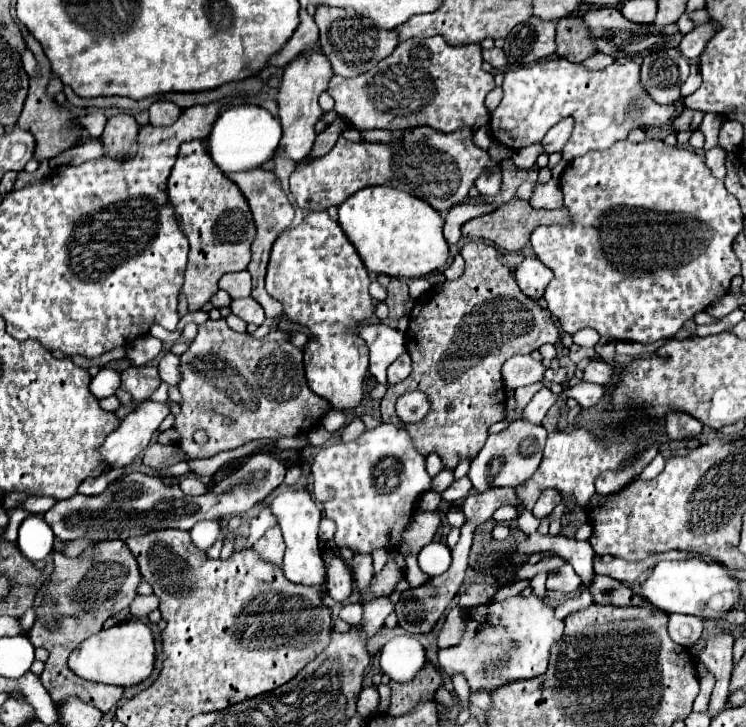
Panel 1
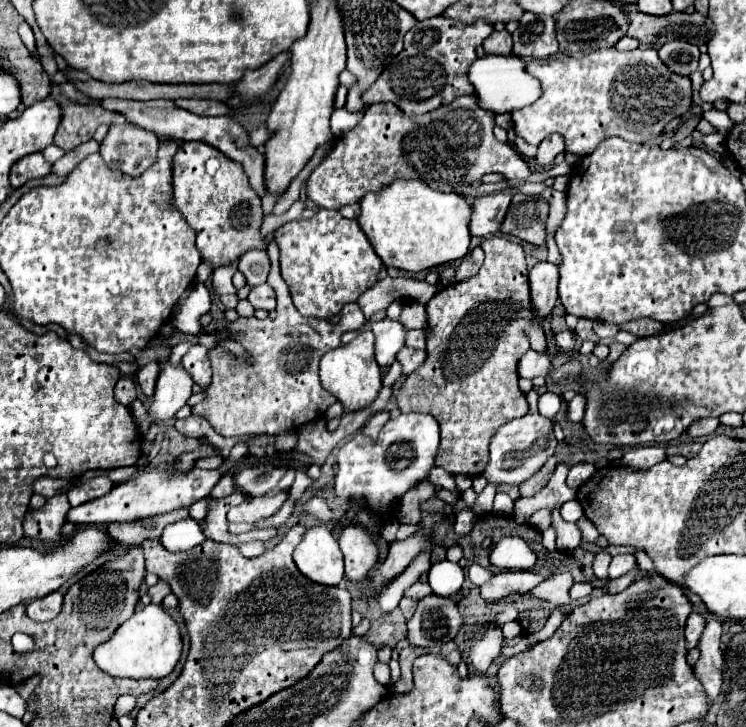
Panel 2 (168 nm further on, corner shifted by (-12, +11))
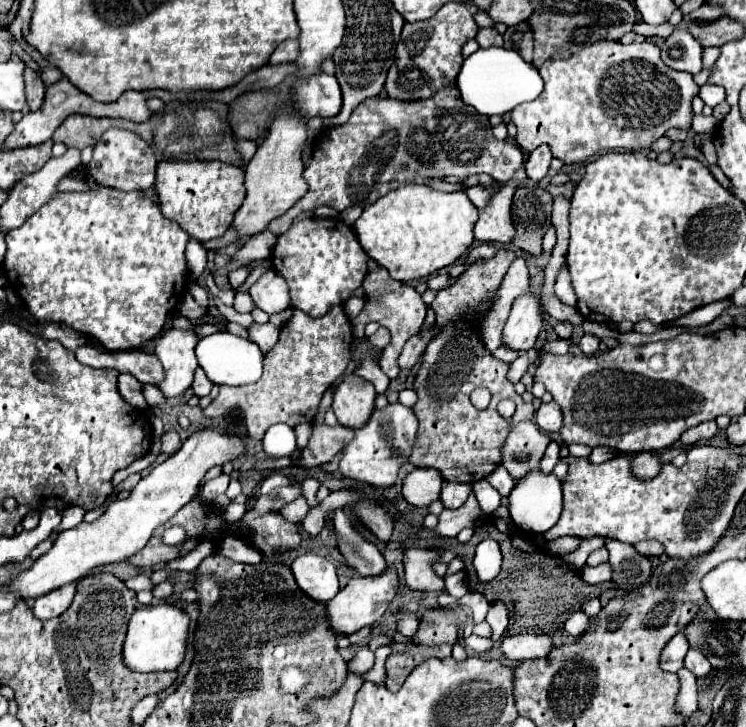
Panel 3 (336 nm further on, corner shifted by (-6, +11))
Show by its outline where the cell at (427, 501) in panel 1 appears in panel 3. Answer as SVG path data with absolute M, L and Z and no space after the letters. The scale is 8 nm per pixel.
M444 482L440 502L444 508L458 508L466 502L468 494L472 492L472 484L460 484L460 482Z

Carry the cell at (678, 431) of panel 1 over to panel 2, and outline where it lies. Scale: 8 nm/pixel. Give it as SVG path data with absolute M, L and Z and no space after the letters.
M700 418L696 422L690 424L690 428L686 430L690 436L706 436L706 434L712 434L716 428L718 428L718 418Z

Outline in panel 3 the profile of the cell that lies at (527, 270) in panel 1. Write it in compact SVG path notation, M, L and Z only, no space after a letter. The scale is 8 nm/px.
M532 290L524 296L520 296L510 312L508 322L504 324L502 340L506 348L526 352L534 348L534 342L542 330L542 308L540 308L540 296Z

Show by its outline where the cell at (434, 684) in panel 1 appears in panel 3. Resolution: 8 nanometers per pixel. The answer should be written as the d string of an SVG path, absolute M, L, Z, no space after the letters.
M442 644L442 646L416 646L406 650L404 654L392 654L386 660L386 688L390 692L398 692L402 688L402 684L406 682L408 674L424 660L430 658L448 658L452 654L452 646L450 644Z

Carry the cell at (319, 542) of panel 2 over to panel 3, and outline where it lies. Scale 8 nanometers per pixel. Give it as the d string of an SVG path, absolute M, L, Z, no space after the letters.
M308 552L296 558L292 564L292 574L298 588L312 600L328 602L340 590L334 564L328 558L322 558L318 552Z

